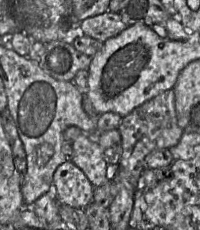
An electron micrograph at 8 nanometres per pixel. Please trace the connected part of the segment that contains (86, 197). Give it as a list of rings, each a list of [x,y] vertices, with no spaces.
[[[70,160],[59,165],[53,174],[52,190],[58,203],[85,209],[92,203],[94,188],[83,171]]]

